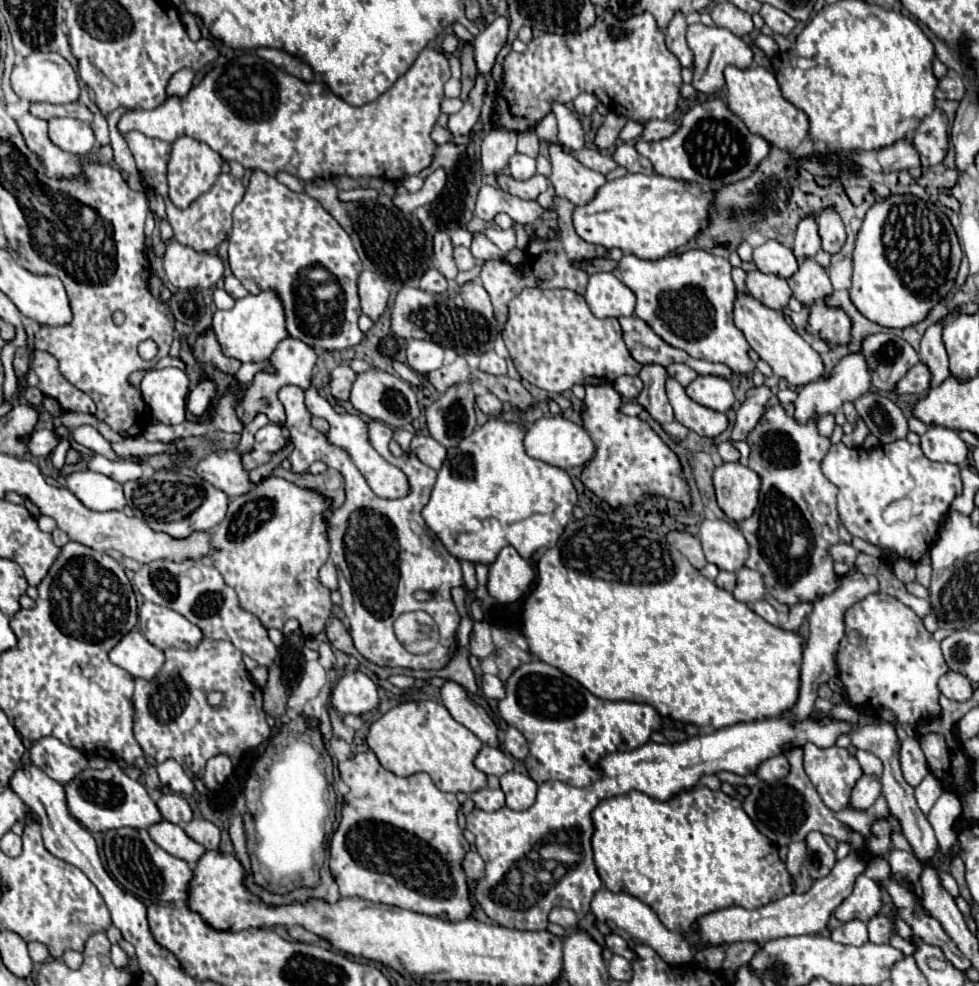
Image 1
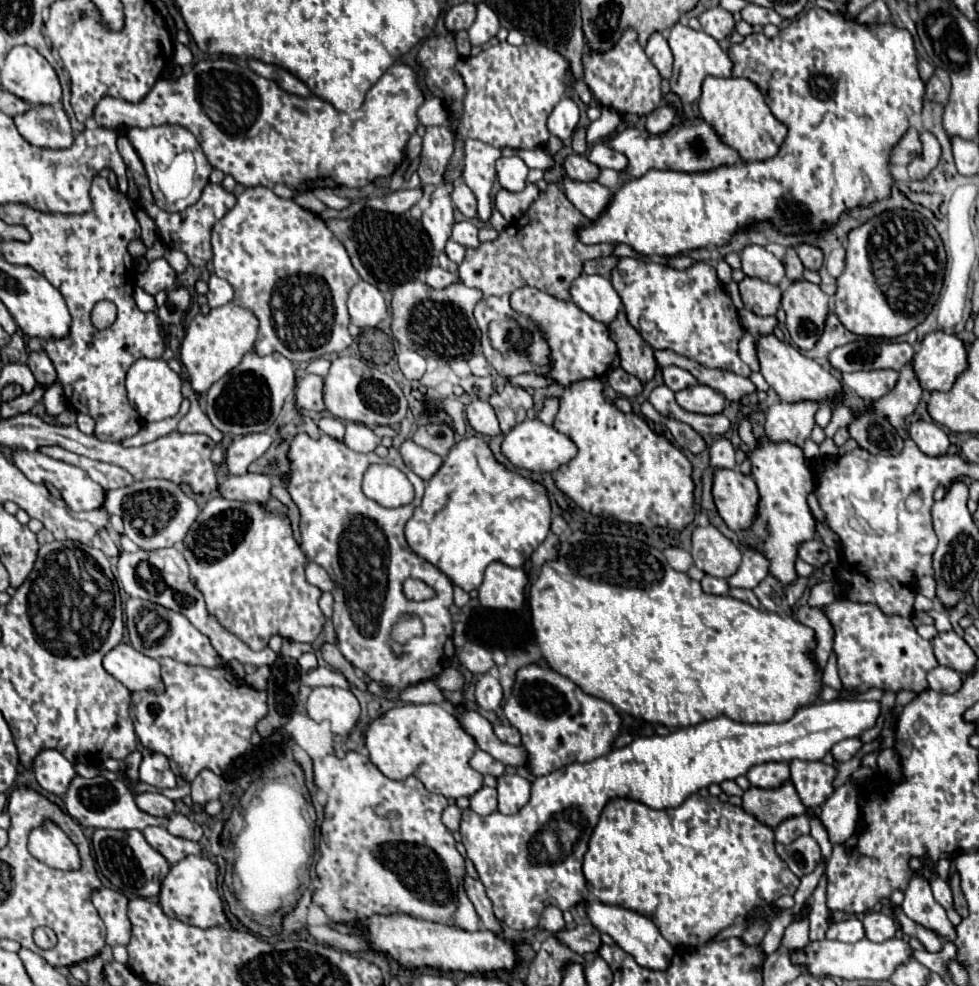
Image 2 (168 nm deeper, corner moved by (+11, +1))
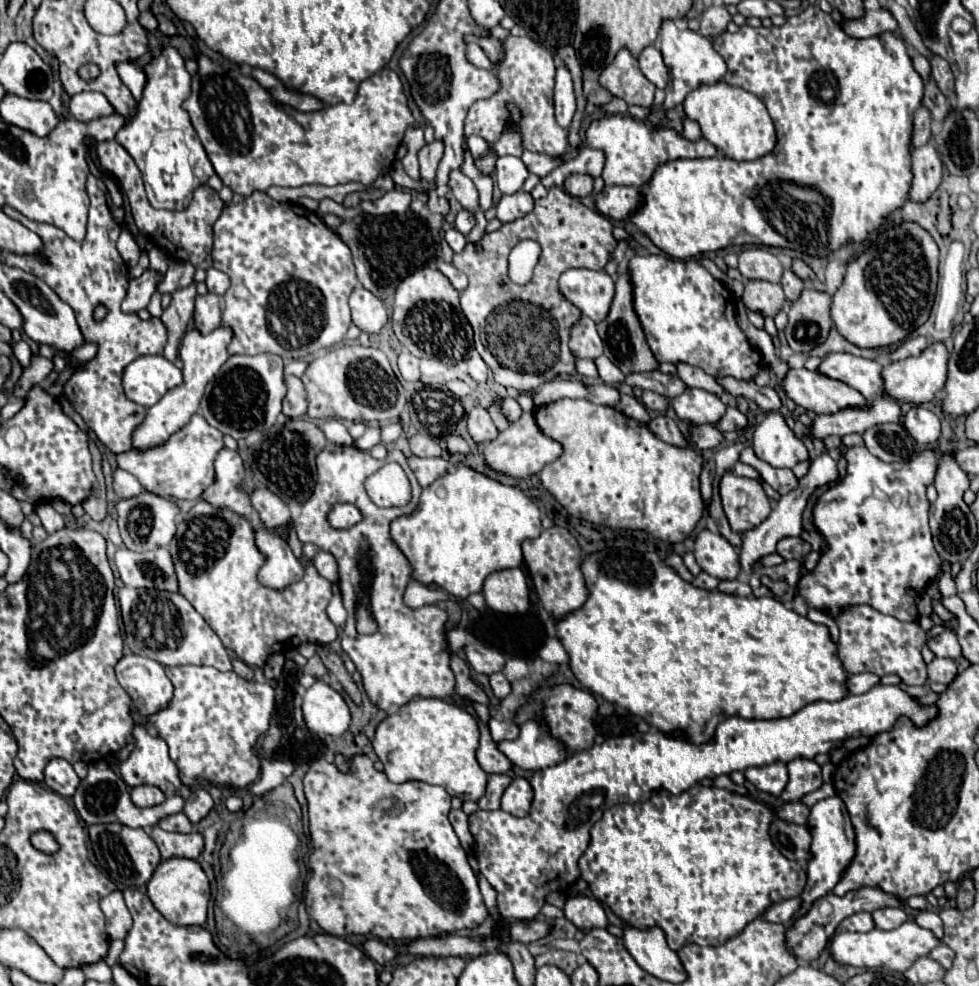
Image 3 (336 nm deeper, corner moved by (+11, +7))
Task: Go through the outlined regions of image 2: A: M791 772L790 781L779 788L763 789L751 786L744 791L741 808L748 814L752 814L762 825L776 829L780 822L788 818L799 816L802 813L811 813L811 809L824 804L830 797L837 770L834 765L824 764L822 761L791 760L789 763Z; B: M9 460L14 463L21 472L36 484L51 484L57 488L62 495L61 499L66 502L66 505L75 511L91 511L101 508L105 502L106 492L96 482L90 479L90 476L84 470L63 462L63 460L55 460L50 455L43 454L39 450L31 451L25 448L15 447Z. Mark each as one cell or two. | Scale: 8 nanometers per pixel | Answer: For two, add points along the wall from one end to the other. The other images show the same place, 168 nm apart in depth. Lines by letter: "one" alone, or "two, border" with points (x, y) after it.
A: two, border (790, 780), (799, 799), (810, 809)
B: one

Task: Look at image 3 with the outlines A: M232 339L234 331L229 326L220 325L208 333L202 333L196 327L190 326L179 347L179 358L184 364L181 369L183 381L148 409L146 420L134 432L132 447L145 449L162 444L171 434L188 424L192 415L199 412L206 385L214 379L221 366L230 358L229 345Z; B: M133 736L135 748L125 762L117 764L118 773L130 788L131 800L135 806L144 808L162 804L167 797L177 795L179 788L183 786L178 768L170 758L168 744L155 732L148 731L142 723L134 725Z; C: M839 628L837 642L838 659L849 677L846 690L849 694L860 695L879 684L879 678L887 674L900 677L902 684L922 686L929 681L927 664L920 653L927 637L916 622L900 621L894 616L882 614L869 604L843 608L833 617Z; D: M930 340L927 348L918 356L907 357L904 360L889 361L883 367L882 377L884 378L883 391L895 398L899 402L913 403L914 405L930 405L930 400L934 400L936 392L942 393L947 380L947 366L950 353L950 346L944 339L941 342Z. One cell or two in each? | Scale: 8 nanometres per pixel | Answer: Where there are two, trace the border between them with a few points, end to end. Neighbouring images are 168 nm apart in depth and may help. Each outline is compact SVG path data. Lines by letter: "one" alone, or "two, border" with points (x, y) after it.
A: one
B: two, border (130, 788), (147, 783), (158, 787), (167, 796)
C: two, border (849, 675), (870, 671), (879, 677)
D: one

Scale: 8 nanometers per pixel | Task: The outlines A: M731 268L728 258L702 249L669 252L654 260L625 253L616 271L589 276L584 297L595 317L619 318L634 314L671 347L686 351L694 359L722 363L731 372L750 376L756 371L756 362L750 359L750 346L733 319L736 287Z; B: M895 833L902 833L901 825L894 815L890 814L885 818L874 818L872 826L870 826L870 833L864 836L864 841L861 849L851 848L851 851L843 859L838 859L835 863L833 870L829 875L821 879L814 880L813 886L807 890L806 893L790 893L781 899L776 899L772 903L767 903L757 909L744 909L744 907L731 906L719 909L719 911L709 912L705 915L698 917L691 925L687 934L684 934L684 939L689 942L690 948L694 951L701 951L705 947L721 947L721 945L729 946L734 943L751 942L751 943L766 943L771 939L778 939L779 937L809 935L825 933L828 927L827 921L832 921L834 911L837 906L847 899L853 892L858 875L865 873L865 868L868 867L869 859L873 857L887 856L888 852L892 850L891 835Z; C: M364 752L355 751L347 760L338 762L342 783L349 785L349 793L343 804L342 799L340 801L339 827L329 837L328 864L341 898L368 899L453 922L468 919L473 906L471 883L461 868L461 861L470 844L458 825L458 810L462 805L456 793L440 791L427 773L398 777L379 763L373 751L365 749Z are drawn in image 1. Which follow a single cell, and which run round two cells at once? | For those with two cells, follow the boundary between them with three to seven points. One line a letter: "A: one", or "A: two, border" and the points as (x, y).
A: two, border (616, 270), (620, 280), (634, 294), (634, 313)
B: one
C: one

